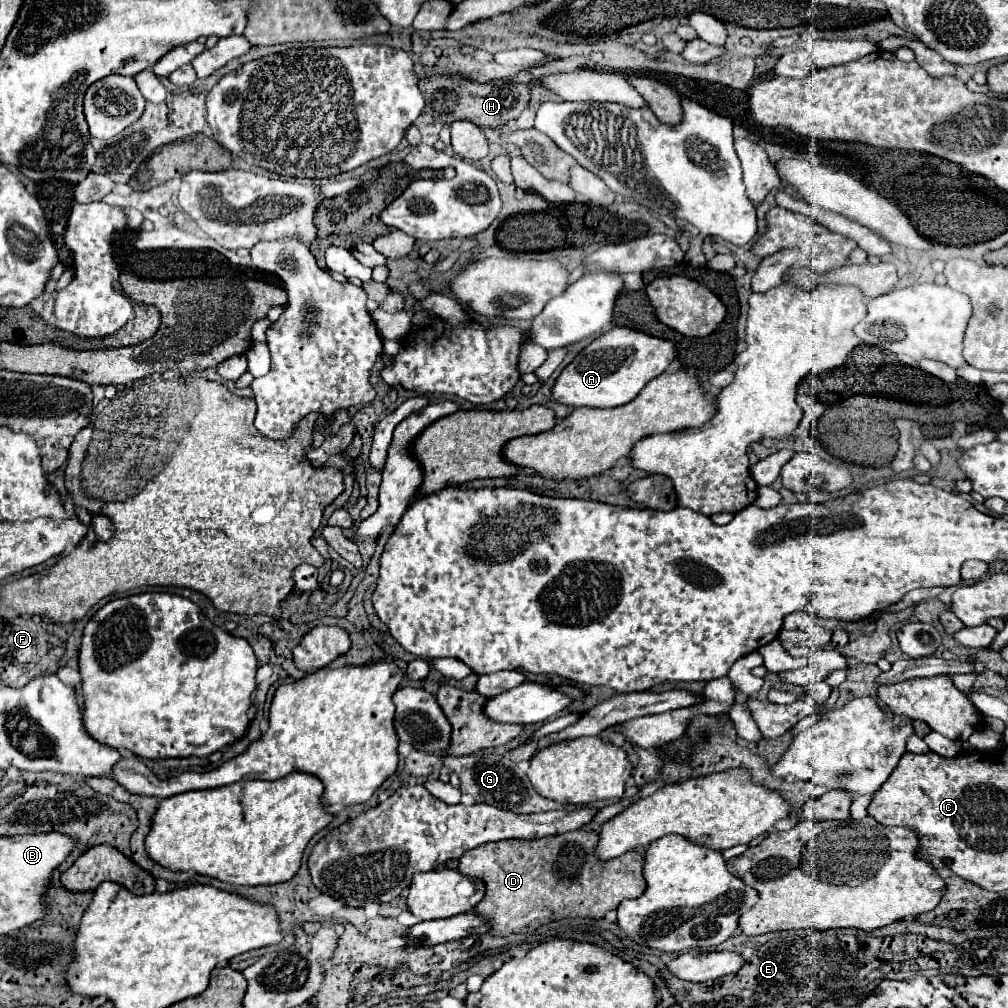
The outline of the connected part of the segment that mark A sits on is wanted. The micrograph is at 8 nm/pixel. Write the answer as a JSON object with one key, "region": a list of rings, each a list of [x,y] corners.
{"region":[[[615,327],[593,339],[557,377],[553,399],[569,407],[619,407],[639,395],[639,391],[675,359],[671,341],[651,337],[629,327]]]}

